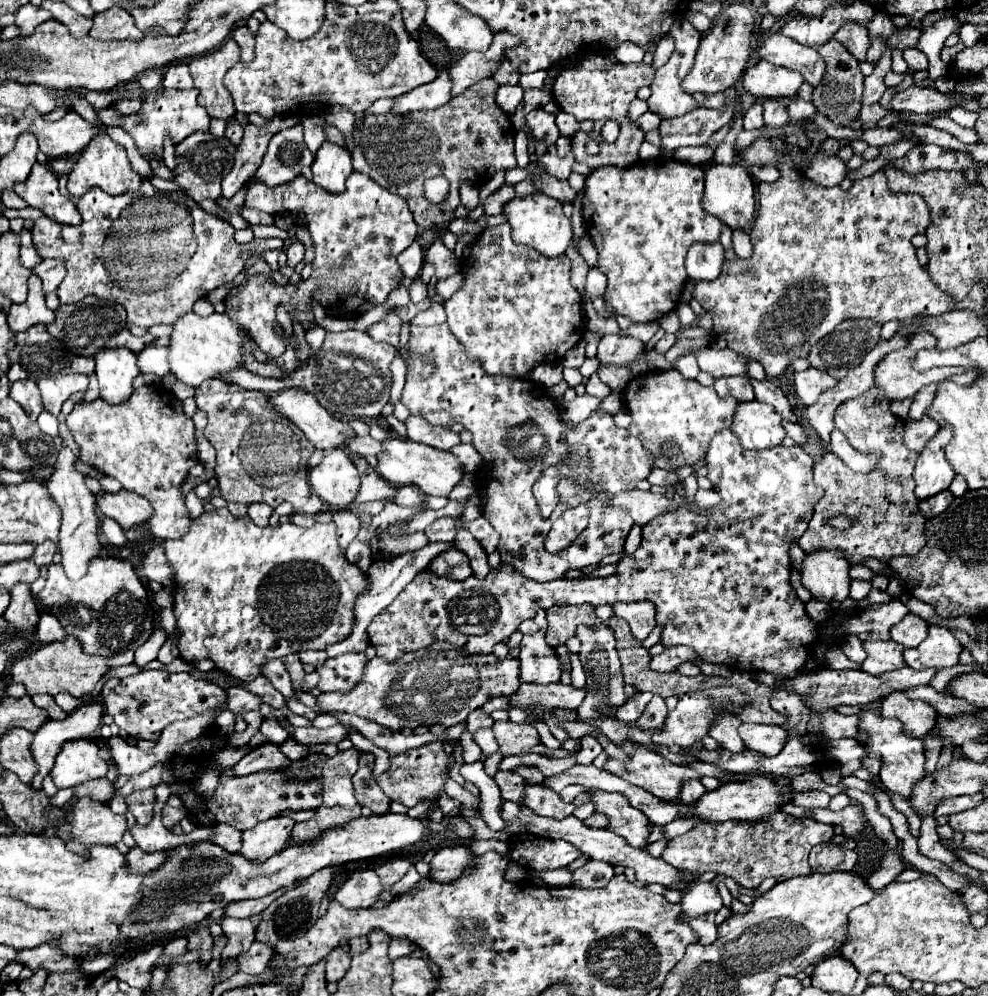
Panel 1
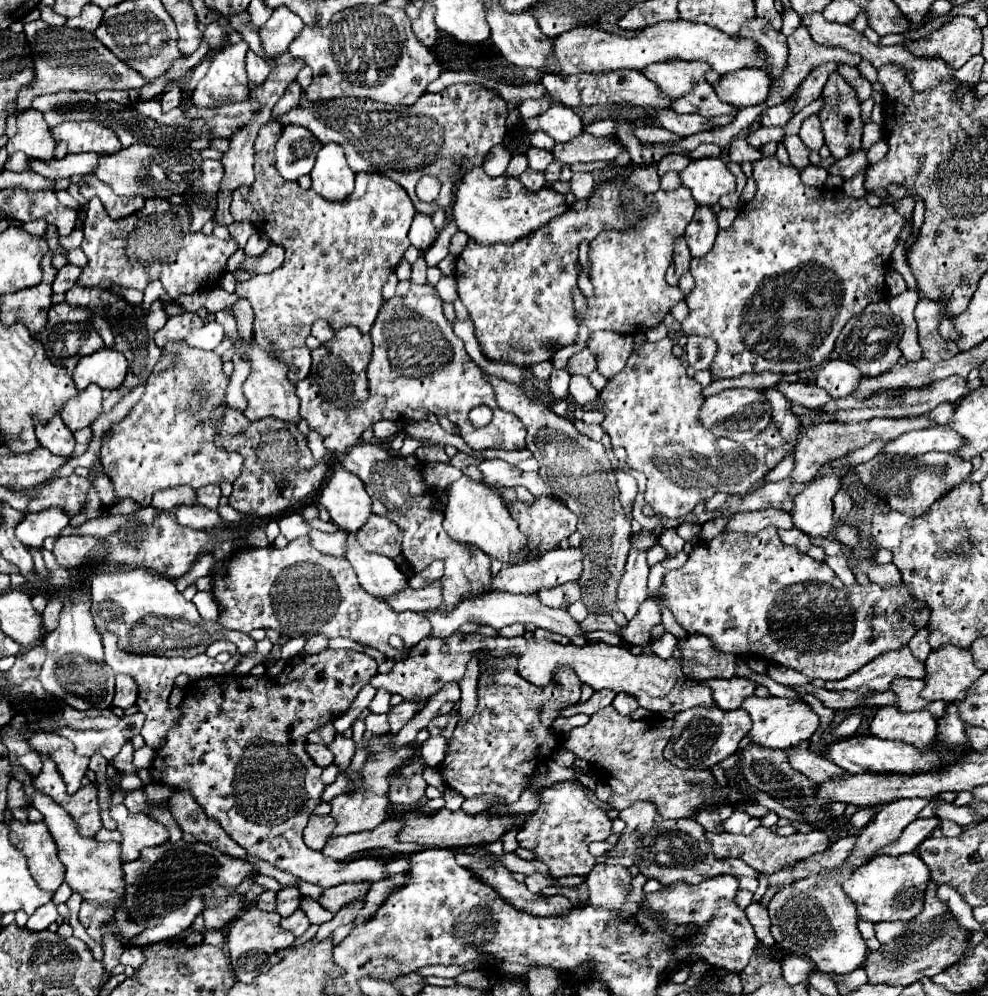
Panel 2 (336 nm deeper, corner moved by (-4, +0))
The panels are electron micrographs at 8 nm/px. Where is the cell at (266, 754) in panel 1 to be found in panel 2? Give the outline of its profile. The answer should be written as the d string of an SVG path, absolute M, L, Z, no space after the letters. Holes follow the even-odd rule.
M309 744L309 746L307 746L307 752L309 752L309 756L313 756L315 764L321 766L321 768L327 768L327 766L333 764L333 754L331 754L331 750L329 750L327 746Z

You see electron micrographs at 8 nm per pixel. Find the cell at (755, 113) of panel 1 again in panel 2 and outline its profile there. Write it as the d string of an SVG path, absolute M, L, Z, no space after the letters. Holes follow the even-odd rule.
M783 102L783 104L767 108L763 112L761 114L761 124L763 126L785 126L793 116L795 116L795 112L791 112L789 102Z

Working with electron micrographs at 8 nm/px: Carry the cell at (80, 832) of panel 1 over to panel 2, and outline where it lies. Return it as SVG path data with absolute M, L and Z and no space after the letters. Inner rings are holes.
M119 804L119 806L111 806L111 816L117 820L117 830L123 834L123 844L121 844L123 862L139 858L141 850L147 846L159 846L169 840L167 828L163 824L159 824L155 818L151 818L149 814L133 814L123 804Z

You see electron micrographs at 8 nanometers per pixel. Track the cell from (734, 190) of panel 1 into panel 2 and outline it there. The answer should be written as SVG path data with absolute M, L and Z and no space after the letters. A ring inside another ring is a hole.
M719 158L693 160L679 172L679 178L681 184L691 190L697 204L713 206L723 194L735 190L735 176Z

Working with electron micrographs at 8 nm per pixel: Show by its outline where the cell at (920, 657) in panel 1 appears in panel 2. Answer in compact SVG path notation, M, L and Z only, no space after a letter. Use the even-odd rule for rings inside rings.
M903 646L901 650L891 650L875 660L871 664L865 664L851 676L837 680L837 682L825 682L827 690L857 690L857 692L885 692L889 690L889 684L895 678L925 678L925 664L921 664L909 650L909 646Z

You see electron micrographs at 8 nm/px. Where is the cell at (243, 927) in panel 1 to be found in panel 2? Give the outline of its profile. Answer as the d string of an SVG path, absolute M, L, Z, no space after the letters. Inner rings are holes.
M289 884L277 894L277 912L281 916L289 916L299 908L299 902L301 902L299 888L295 884Z

